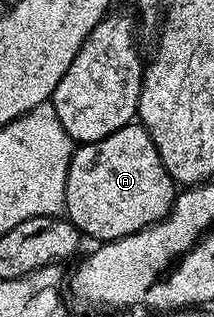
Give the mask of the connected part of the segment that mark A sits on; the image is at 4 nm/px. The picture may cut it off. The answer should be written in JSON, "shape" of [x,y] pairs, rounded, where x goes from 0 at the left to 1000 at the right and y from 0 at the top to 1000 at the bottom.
{"shape":[[[621,385],[495,435],[444,442],[435,454],[374,454],[341,476],[327,536],[308,549],[299,653],[313,691],[397,748],[435,744],[449,763],[500,763],[565,757],[575,744],[603,744],[762,694],[804,666],[804,640],[827,615],[832,584],[776,524],[757,524],[757,498],[701,423],[650,388]]]}

